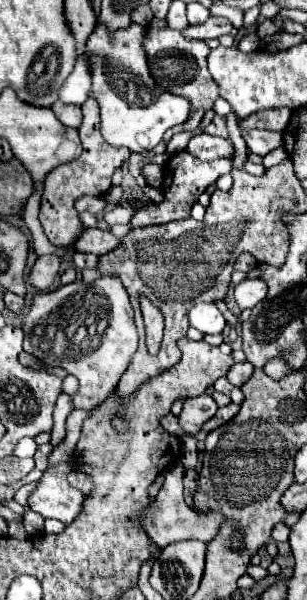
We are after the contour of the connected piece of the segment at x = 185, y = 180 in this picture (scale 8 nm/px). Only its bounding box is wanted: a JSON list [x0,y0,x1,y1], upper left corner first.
[129,150,233,227]

